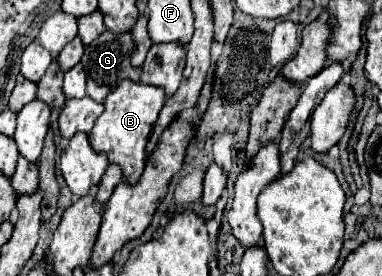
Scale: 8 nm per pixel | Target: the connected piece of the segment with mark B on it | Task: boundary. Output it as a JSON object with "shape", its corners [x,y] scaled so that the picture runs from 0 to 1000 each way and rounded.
{"shape":[[[322,290],[280,355],[275,355],[275,406],[259,420],[259,442],[249,442],[249,464],[233,486],[238,529],[254,551],[280,551],[285,594],[280,623],[270,630],[264,659],[259,659],[259,696],[254,696],[254,725],[259,732],[280,732],[296,703],[296,681],[327,645],[338,667],[353,667],[364,652],[364,638],[380,616],[380,536],[395,493],[395,471],[411,442],[411,420],[432,377],[437,348],[432,326],[416,312],[390,312],[390,304],[369,304],[369,297],[348,297],[348,290]]]}

